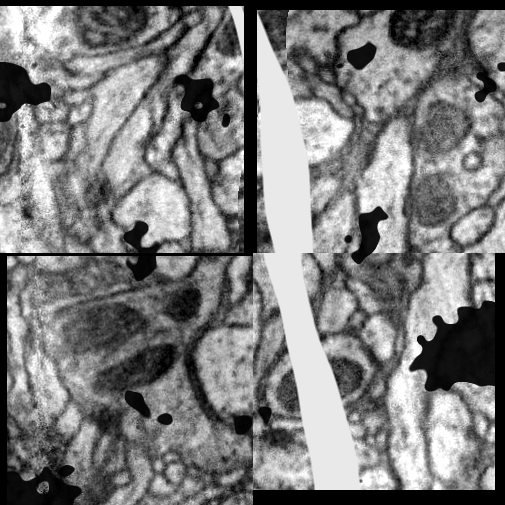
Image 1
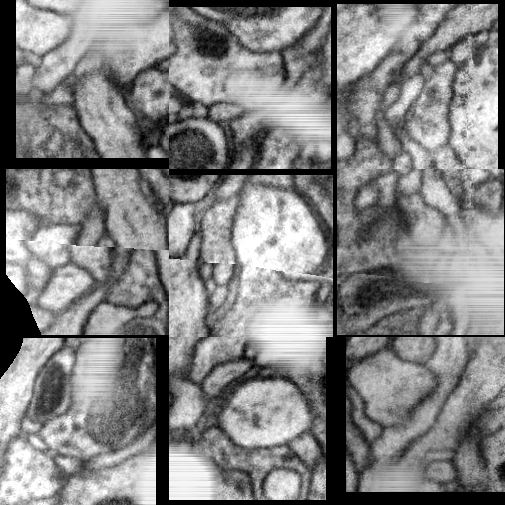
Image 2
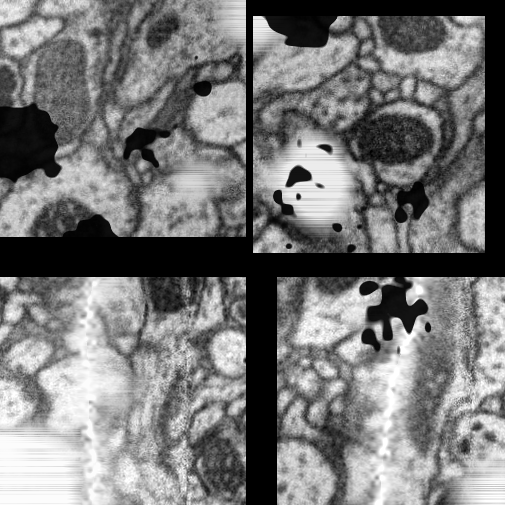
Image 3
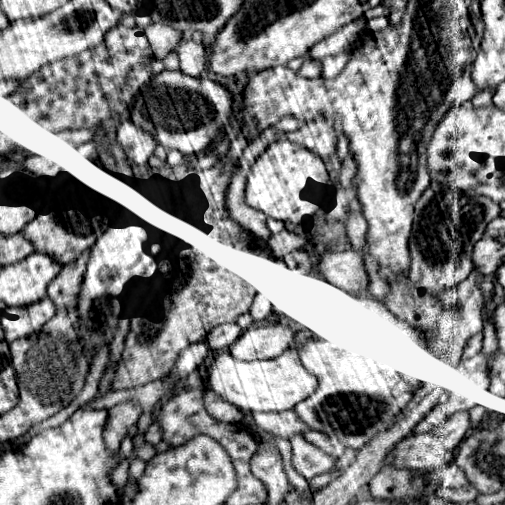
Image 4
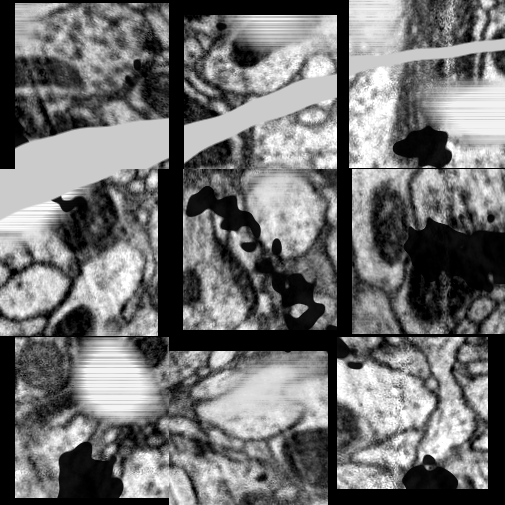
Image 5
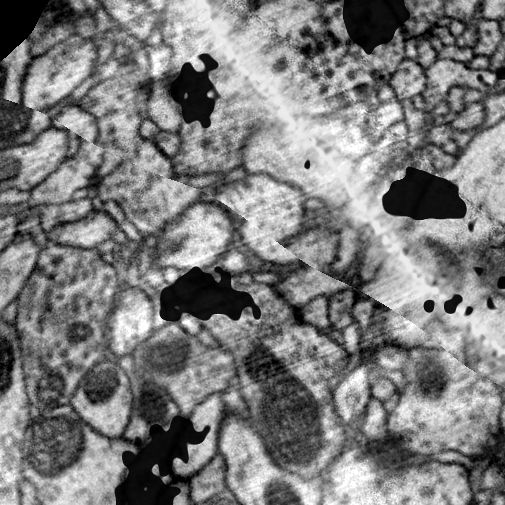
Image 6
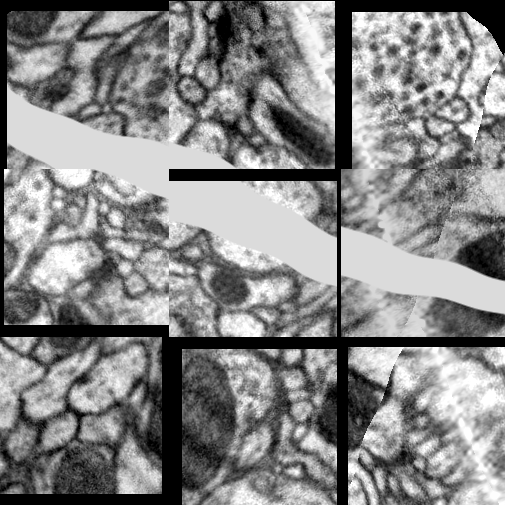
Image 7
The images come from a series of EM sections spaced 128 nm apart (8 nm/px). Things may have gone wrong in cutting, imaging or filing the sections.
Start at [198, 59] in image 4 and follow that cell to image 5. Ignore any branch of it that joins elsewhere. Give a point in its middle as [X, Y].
[190, 51]

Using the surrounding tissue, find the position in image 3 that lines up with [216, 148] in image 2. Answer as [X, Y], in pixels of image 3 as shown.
[424, 132]

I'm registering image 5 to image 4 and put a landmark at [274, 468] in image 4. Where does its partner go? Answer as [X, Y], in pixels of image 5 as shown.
[233, 495]

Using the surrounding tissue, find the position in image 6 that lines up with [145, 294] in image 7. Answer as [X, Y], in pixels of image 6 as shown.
[212, 335]

